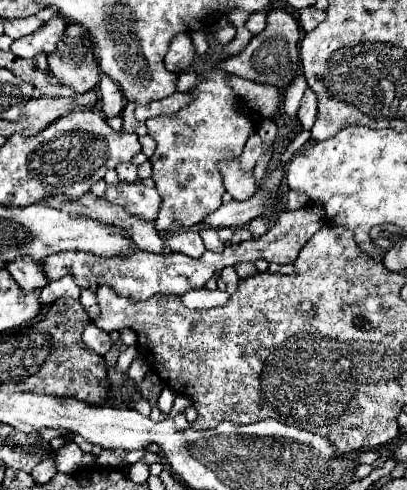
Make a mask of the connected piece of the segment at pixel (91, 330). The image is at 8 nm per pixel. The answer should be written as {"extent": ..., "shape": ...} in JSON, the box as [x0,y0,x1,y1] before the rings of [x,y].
{"extent":[83,323,111,357],"shape":[[[89,323],[83,331],[83,345],[85,345],[85,349],[103,357],[111,349],[111,337],[109,337],[109,333],[105,333],[105,331],[97,329],[93,323]]]}

